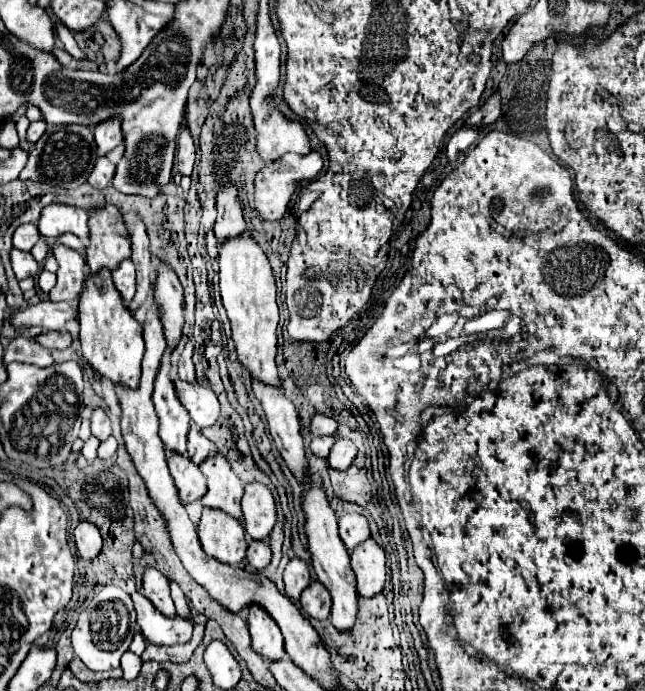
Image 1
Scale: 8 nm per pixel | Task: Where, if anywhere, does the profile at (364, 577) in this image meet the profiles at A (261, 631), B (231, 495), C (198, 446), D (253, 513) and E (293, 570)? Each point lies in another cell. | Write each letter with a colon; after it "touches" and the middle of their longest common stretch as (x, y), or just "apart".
A: apart
B: apart
C: apart
D: apart
E: apart

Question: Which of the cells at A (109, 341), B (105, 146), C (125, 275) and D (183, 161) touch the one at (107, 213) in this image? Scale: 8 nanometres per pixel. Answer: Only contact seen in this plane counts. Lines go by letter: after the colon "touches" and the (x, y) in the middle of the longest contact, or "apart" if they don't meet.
A: touches (101, 270)
B: apart
C: touches (120, 264)
D: apart

